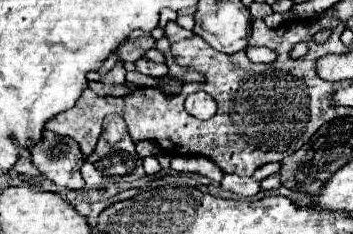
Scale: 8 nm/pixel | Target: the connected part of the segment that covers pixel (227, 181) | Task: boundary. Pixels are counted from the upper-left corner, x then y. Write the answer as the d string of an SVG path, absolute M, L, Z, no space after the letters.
M230 173L224 175L220 185L232 193L242 195L242 197L252 197L260 191L260 183L254 177L240 177L240 175L230 175Z

